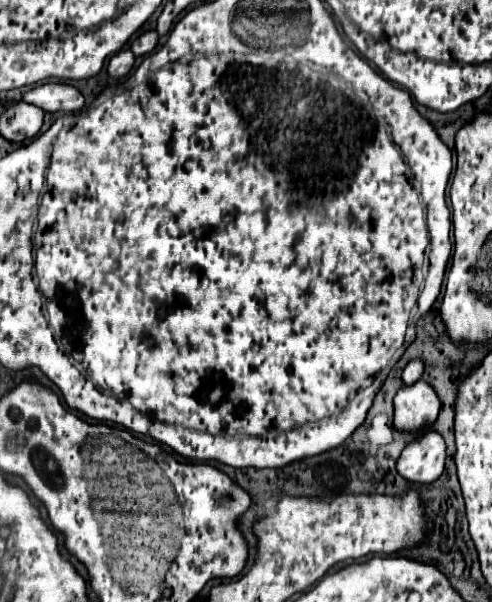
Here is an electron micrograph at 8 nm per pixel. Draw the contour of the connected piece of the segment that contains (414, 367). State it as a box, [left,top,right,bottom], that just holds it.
[402,360,424,386]

